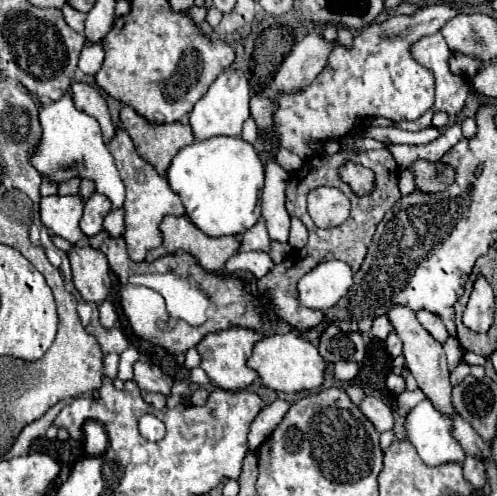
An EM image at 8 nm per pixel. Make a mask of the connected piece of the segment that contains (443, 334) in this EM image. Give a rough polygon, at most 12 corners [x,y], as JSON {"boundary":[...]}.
{"boundary":[[416,311],[418,321],[438,343],[446,343],[442,319],[430,311]]}

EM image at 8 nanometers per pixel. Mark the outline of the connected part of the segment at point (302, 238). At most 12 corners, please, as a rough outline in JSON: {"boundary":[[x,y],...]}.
{"boundary":[[292,221],[288,245],[302,249],[308,243],[304,223]]}

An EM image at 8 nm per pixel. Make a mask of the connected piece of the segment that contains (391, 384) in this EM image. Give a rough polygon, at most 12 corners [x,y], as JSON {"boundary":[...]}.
{"boundary":[[390,375],[386,379],[388,389],[400,395],[406,389],[402,375]]}

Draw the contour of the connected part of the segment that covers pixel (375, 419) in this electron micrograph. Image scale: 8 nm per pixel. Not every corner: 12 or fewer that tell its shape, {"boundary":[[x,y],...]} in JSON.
{"boundary":[[364,397],[360,411],[378,433],[394,427],[390,405],[378,397]]}

